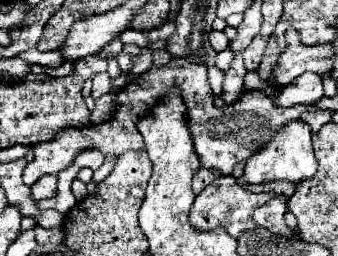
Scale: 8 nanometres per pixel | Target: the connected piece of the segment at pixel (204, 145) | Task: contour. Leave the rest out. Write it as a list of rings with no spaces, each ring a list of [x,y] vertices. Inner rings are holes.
[[[171,58],[171,62],[167,66],[163,66],[163,68],[151,66],[137,80],[133,80],[121,92],[117,92],[117,110],[111,120],[97,124],[97,126],[67,128],[67,130],[56,134],[53,140],[33,146],[34,160],[23,168],[23,182],[27,186],[33,186],[37,178],[65,170],[75,160],[75,156],[87,148],[97,148],[103,154],[123,154],[127,150],[141,150],[143,138],[137,130],[137,120],[141,120],[145,116],[145,112],[149,112],[149,108],[175,84],[181,88],[183,102],[189,110],[187,126],[193,134],[193,142],[195,142],[195,150],[199,154],[201,166],[215,168],[223,174],[229,174],[239,160],[247,160],[259,148],[263,148],[271,140],[275,130],[283,128],[291,120],[297,120],[301,116],[301,112],[311,108],[311,106],[275,108],[273,100],[269,96],[265,96],[263,92],[245,92],[243,98],[237,100],[235,104],[231,104],[231,106],[225,104],[225,106],[217,108],[213,104],[213,92],[211,92],[209,80],[207,80],[205,64],[191,64],[185,58]]]

